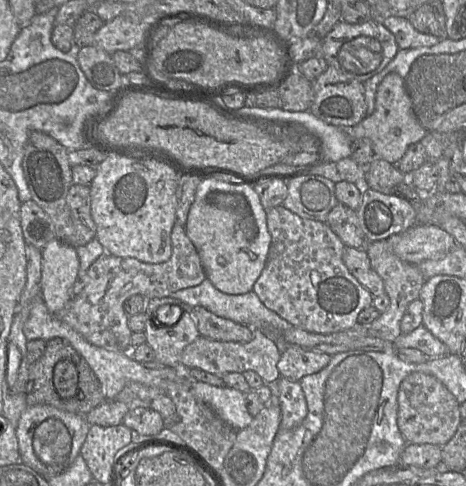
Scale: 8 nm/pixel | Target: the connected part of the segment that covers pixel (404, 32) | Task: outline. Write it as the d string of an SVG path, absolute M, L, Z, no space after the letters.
M390 16L382 23L394 35L399 49L430 47L441 40L417 31L405 17Z

